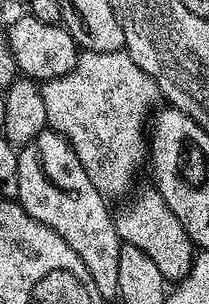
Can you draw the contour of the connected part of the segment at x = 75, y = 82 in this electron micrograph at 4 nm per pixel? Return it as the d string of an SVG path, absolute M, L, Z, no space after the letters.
M85 51L78 56L75 67L71 67L67 75L44 82L41 94L43 104L47 106L48 128L67 139L75 155L79 155L79 163L83 163L87 179L95 183L102 197L124 198L134 188L133 176L136 175L137 168L147 161L147 122L154 112L153 104L159 101L157 85L151 75L147 75L143 67L139 67L139 63L129 57L128 52Z

